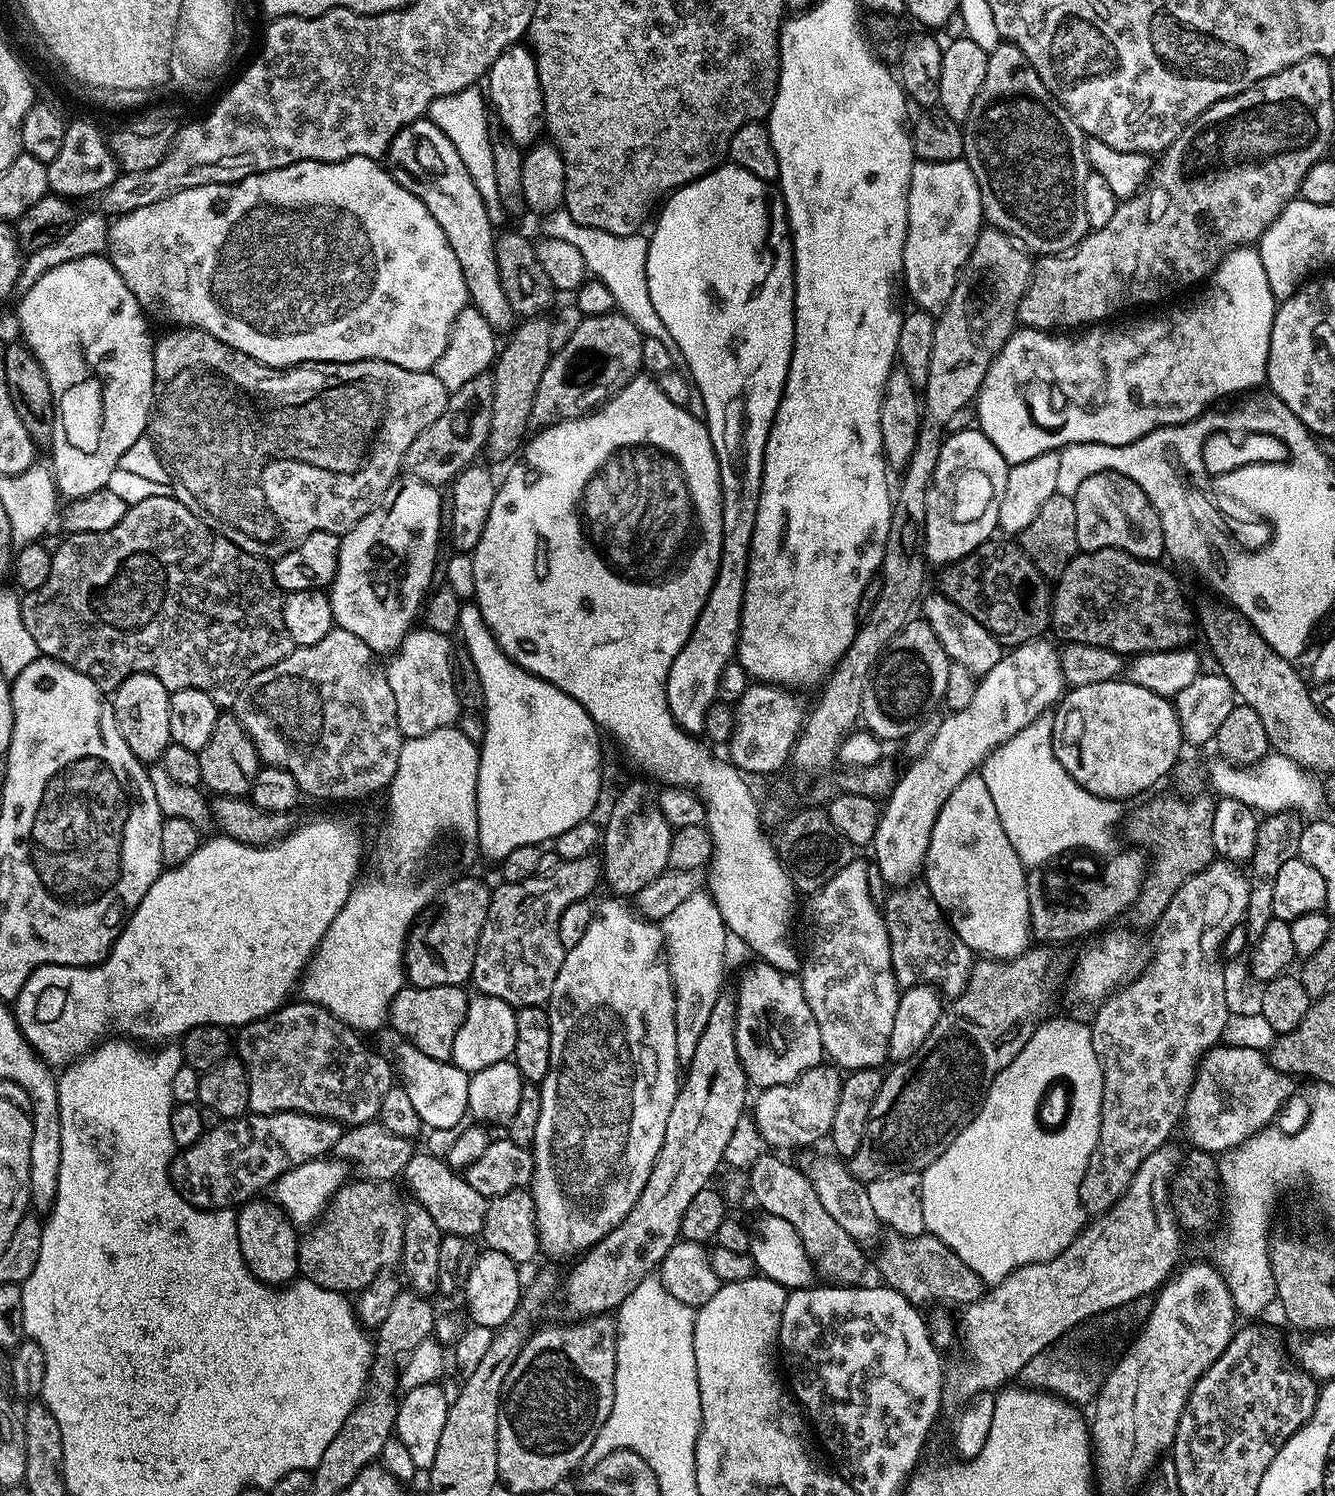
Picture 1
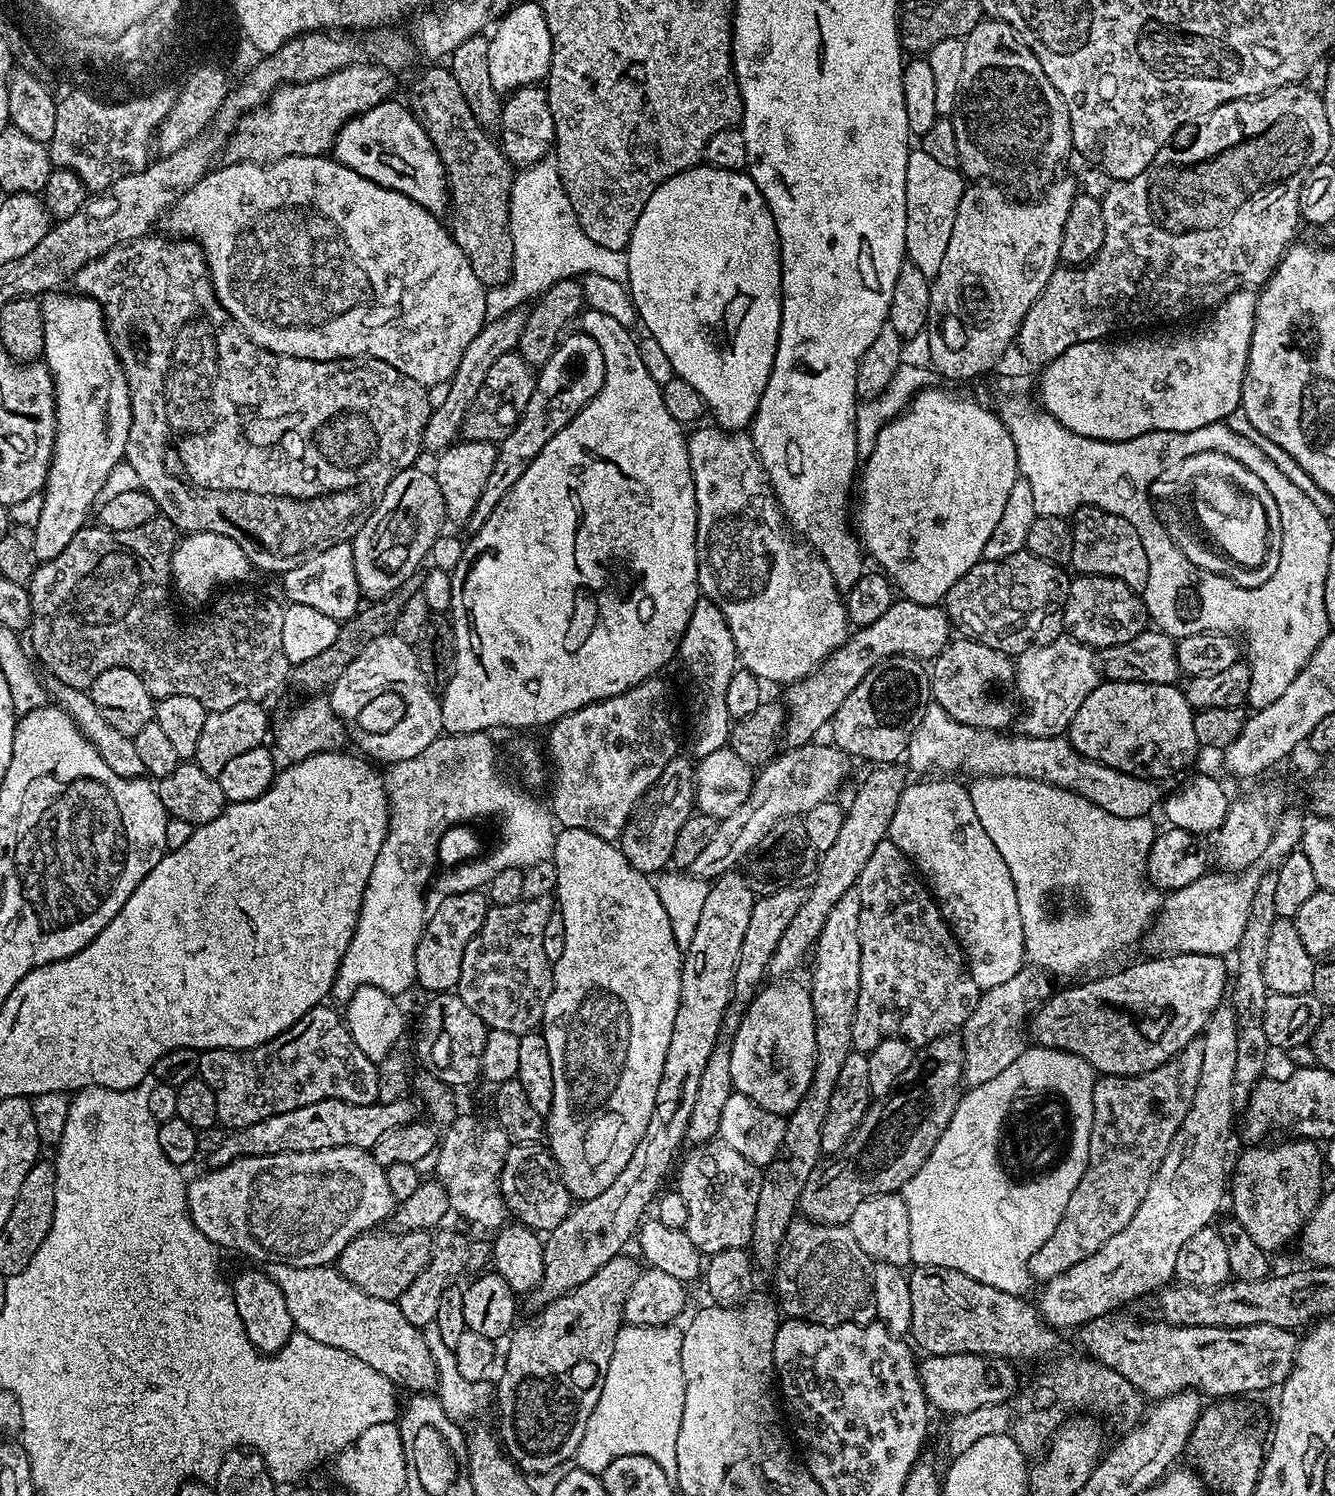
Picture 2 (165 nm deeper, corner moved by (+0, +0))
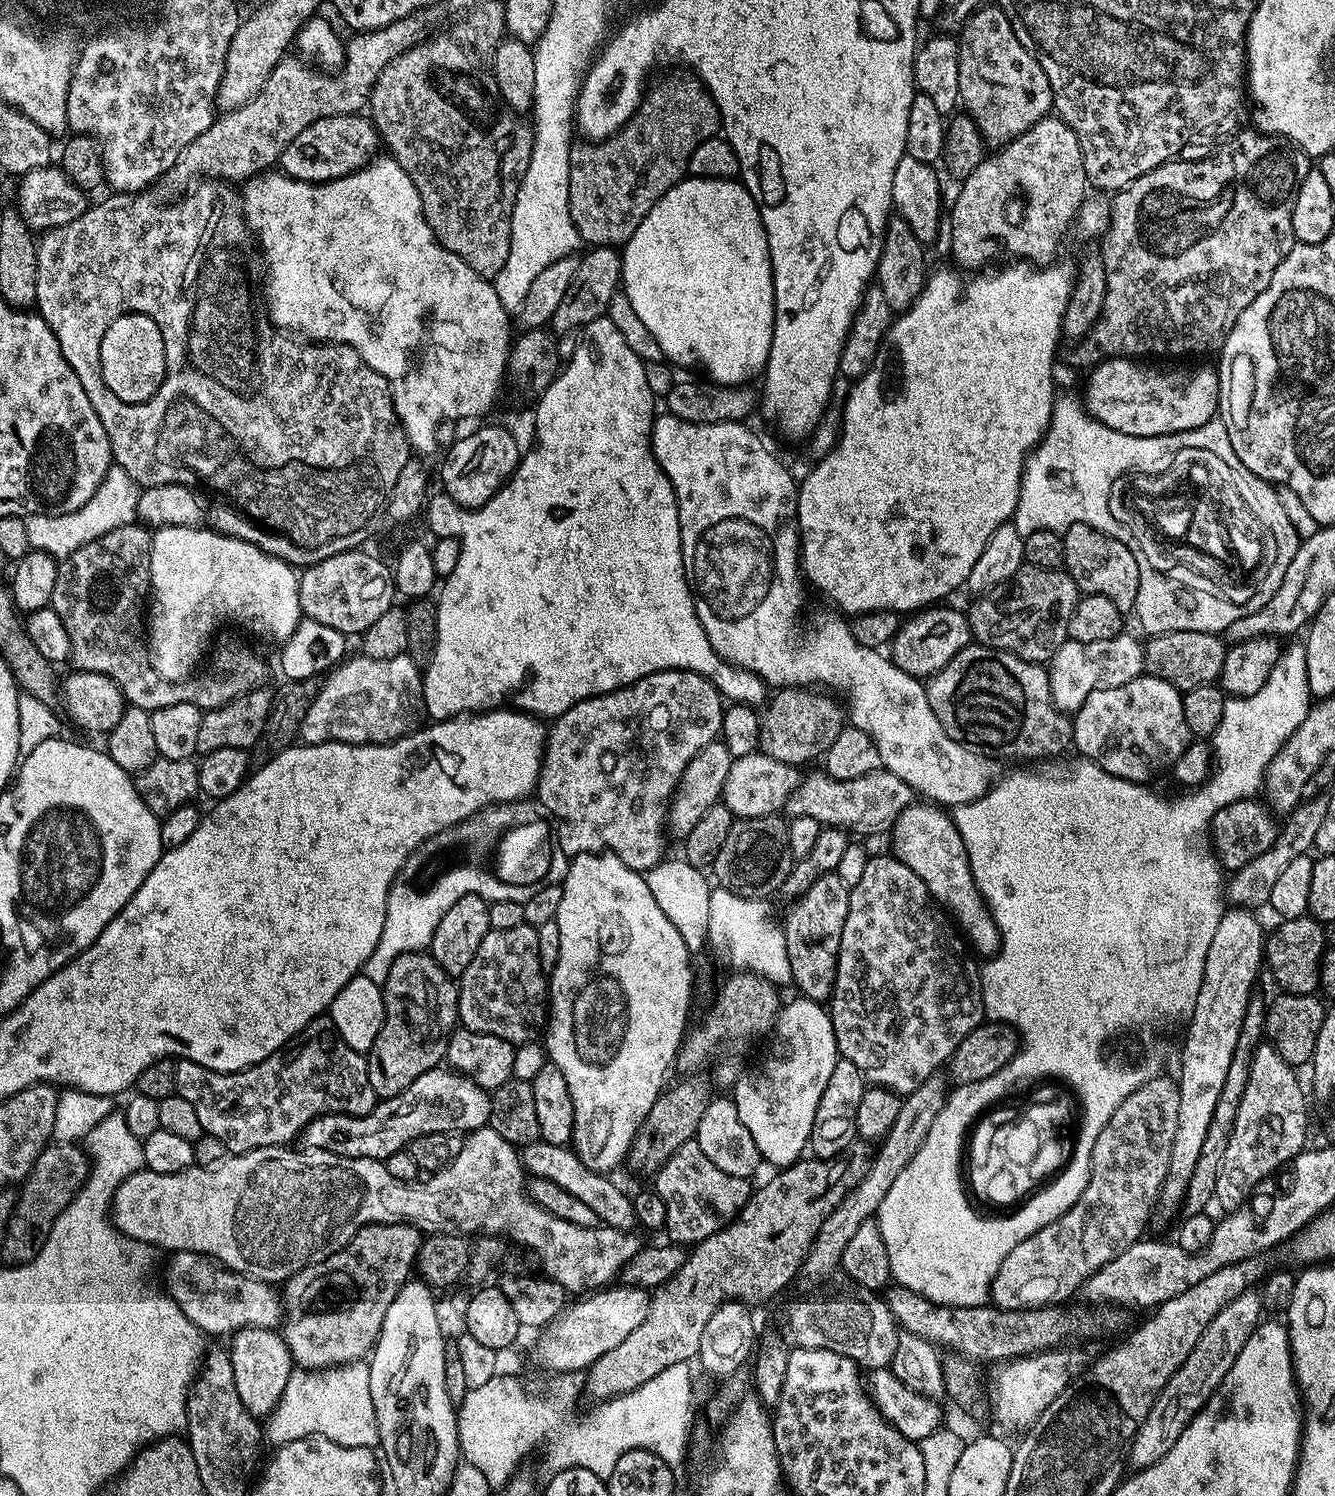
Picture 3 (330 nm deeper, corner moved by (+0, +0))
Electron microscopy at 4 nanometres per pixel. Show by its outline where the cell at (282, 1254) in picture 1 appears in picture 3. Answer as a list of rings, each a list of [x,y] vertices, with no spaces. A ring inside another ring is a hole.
[[[243,1328],[231,1337],[232,1348],[228,1352],[234,1366],[234,1386],[238,1386],[238,1398],[252,1416],[268,1418],[279,1406],[287,1380],[294,1371],[294,1361],[283,1335],[270,1328]]]

